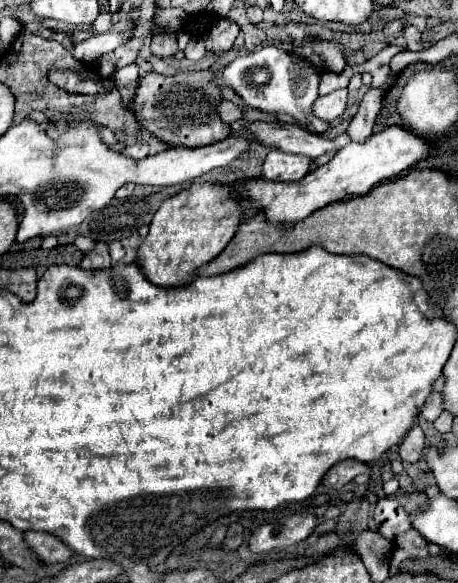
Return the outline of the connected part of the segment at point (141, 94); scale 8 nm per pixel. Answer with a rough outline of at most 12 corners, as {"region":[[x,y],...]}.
{"region":[[211,69],[139,79],[133,115],[171,147],[229,135]]}

